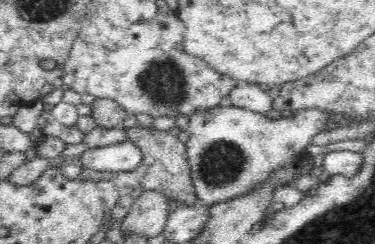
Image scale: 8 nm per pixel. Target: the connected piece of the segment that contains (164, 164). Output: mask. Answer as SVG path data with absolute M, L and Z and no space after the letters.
M134 126L126 131L128 141L134 143L143 152L143 161L133 171L111 172L109 179L119 190L119 201L111 210L113 221L123 219L133 203L145 191L160 191L171 201L179 205L196 205L198 197L191 179L190 167L187 162L187 146L169 131L155 130L151 126L145 128Z

